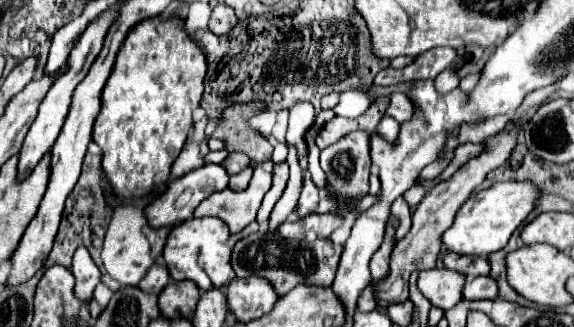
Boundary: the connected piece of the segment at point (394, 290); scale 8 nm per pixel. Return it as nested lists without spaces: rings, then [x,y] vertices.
[[[510,120],[504,126],[504,130],[500,130],[498,134],[490,136],[484,142],[484,150],[478,156],[470,158],[450,180],[436,184],[432,188],[432,192],[418,204],[418,208],[416,208],[416,212],[412,216],[412,228],[410,228],[410,232],[402,240],[398,240],[396,246],[394,246],[394,250],[392,250],[390,276],[388,276],[388,280],[376,284],[376,296],[378,296],[378,300],[380,300],[382,306],[388,306],[390,302],[402,300],[402,294],[404,294],[404,298],[408,298],[406,296],[408,276],[414,270],[436,268],[436,260],[438,260],[438,254],[442,250],[442,242],[440,242],[442,232],[452,226],[452,220],[456,218],[456,212],[468,200],[468,196],[484,182],[486,174],[490,170],[498,168],[500,164],[506,164],[508,162],[508,156],[512,154],[512,148],[516,148],[516,144],[518,144],[518,134],[520,132],[522,132],[522,122]]]

